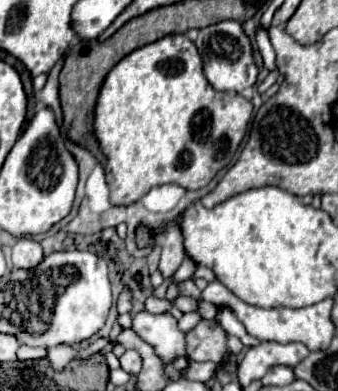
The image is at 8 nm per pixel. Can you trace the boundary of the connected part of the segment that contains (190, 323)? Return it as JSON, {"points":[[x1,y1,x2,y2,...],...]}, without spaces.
{"points":[[185,313,185,315,177,321,177,327,179,327,183,333,187,333,187,331,191,331,199,321,201,321,201,315,199,315,199,313]]}

